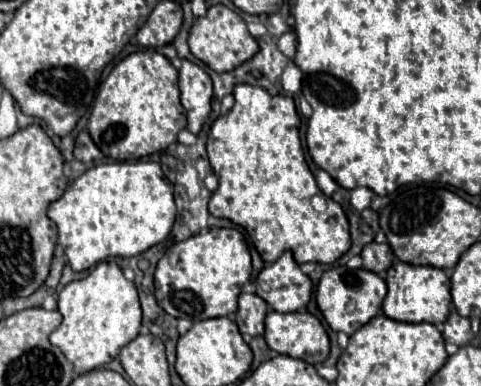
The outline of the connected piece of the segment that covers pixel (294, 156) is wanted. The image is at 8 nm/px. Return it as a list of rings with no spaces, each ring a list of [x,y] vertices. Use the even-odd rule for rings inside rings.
[[[235,86],[235,106],[229,114],[219,116],[209,132],[207,154],[209,162],[219,174],[219,188],[209,200],[209,212],[219,218],[227,218],[247,230],[257,252],[265,262],[275,262],[285,250],[291,250],[299,264],[321,262],[331,264],[339,260],[351,246],[349,222],[343,208],[337,202],[329,202],[319,194],[319,186],[305,164],[299,136],[299,116],[291,96],[271,96],[259,86]]]

